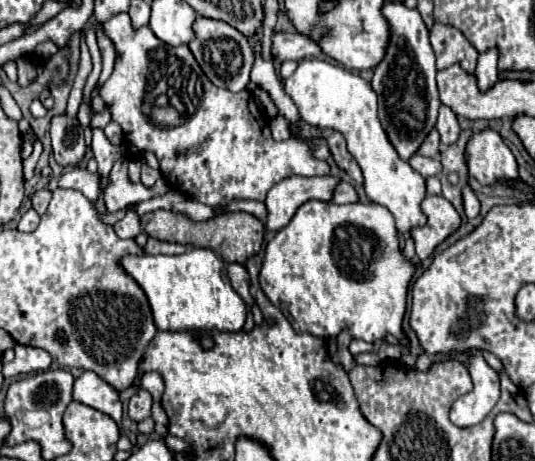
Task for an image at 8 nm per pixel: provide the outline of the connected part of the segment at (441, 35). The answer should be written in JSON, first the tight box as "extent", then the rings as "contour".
{"extent":[429,22,477,72],"contour":[[[435,22],[429,30],[431,46],[437,54],[437,68],[447,68],[459,62],[467,72],[475,72],[477,64],[477,50],[473,44],[463,36],[461,30],[449,24]]]}

